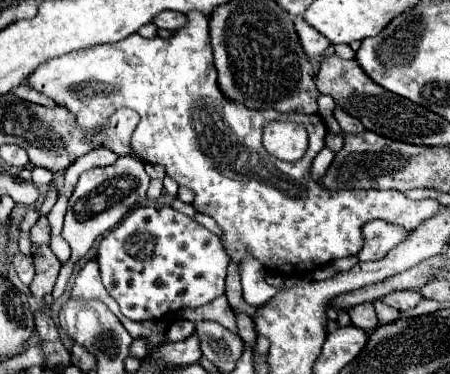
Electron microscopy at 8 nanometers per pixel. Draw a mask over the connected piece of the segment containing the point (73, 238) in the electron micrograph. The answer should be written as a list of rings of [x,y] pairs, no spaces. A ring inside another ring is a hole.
[[[121,156],[115,164],[103,166],[103,168],[91,168],[79,176],[77,188],[73,196],[69,198],[69,206],[65,212],[65,224],[63,224],[63,238],[71,246],[71,258],[65,263],[64,272],[59,272],[56,284],[52,291],[53,299],[58,299],[67,289],[73,266],[81,256],[87,254],[91,244],[97,236],[107,232],[109,228],[117,226],[123,216],[135,208],[137,204],[145,202],[149,188],[149,174],[145,172],[145,164],[141,160]]]

